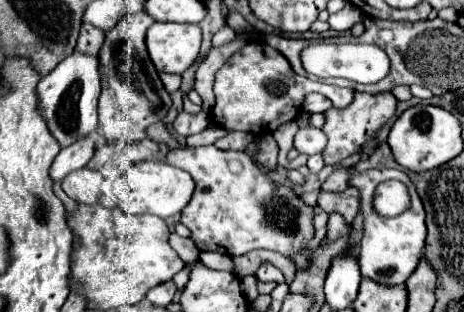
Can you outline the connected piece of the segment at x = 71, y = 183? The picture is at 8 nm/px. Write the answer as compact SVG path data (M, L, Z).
M79 169L71 175L67 175L67 179L63 181L63 191L81 205L97 205L99 197L101 197L101 183L103 177L99 171L93 169Z

